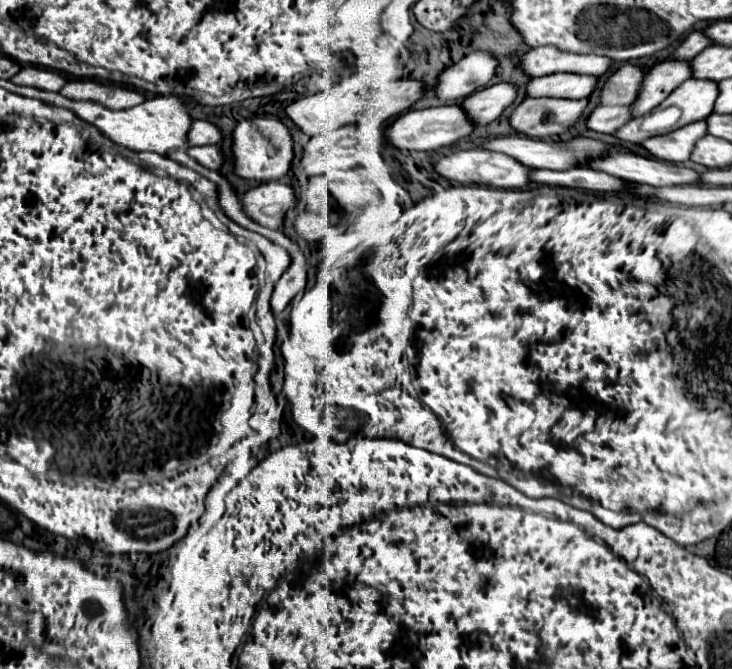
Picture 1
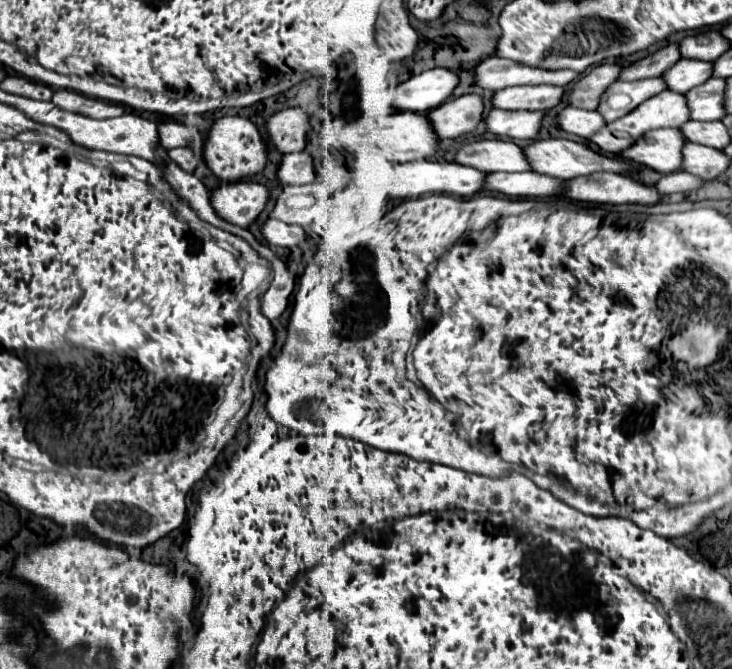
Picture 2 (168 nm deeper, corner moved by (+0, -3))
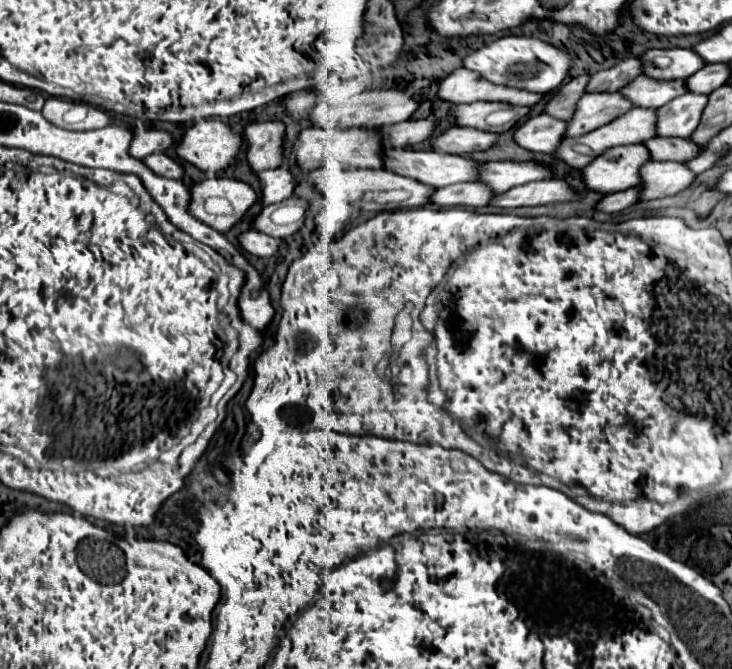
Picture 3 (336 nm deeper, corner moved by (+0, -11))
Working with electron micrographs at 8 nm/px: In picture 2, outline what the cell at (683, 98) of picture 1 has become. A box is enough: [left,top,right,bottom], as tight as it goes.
[590,89,690,155]

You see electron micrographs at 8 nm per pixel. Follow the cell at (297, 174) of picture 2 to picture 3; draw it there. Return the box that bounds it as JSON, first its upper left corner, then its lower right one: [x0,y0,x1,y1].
[256,169,294,205]

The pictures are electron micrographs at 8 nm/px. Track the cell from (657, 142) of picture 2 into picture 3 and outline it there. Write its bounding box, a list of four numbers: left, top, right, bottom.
[580,145,650,193]

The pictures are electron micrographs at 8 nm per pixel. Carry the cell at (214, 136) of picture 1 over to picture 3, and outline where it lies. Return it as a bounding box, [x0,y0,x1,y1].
[130,129,172,159]

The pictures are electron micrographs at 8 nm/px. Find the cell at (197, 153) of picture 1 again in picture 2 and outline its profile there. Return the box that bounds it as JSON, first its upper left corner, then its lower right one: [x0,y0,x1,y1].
[168,147,200,173]

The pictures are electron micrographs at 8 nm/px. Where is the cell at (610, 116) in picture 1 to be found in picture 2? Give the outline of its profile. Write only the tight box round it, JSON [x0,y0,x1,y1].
[558,107,606,139]

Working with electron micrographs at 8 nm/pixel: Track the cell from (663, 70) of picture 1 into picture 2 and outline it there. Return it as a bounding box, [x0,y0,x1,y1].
[598,77,666,123]

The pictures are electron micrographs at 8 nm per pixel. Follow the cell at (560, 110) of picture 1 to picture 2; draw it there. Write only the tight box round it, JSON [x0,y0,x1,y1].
[488,111,546,139]

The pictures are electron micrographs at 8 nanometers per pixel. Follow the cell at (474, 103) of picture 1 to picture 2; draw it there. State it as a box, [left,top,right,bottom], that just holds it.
[428,95,484,137]

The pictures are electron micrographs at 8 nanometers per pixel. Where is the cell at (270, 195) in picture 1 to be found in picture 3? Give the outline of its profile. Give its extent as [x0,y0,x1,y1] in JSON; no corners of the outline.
[190,177,256,233]

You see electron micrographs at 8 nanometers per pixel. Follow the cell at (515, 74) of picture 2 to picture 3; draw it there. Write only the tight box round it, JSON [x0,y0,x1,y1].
[436,69,544,105]

